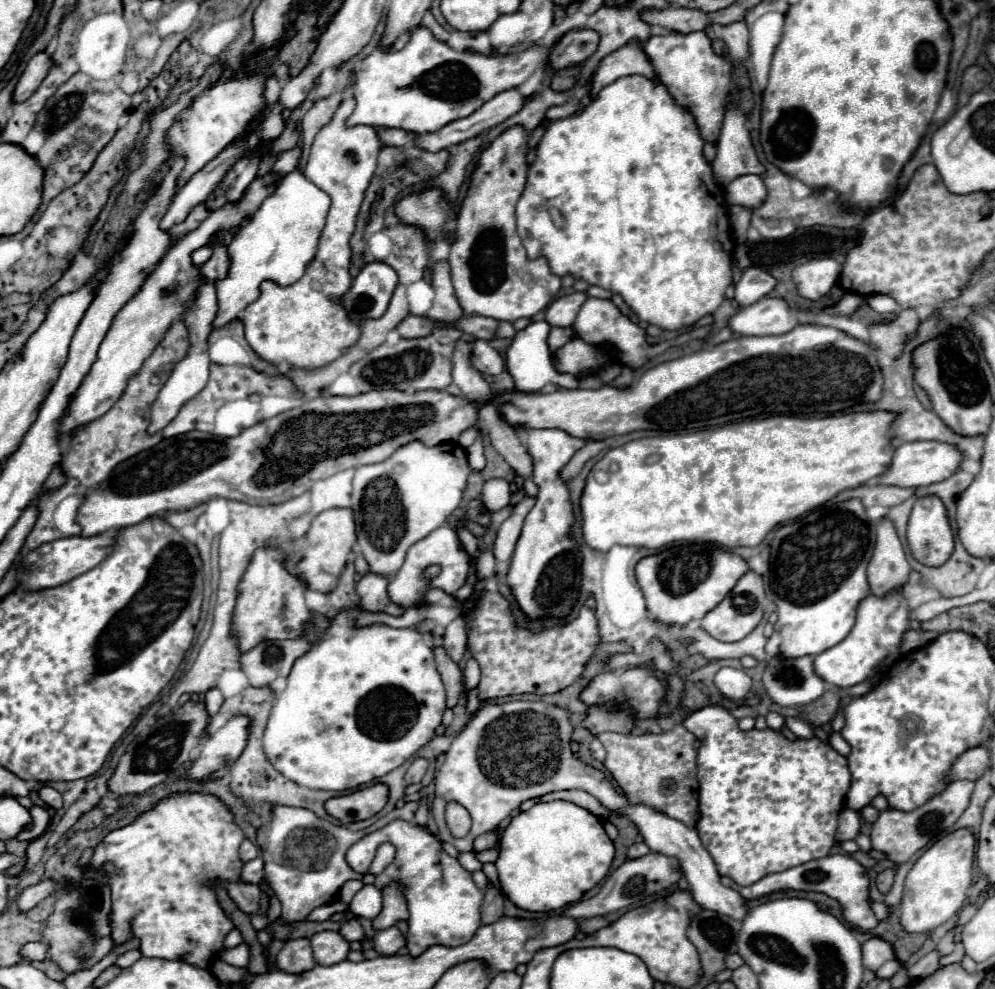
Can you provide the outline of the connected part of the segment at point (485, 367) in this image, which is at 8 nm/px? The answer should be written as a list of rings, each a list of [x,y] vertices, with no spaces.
[[[475,340],[471,362],[485,376],[499,376],[505,370],[505,360],[501,354],[493,350],[485,340]]]

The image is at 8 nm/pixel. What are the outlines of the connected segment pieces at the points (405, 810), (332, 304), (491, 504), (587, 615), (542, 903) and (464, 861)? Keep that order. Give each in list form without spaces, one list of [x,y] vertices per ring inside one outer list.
[[[407,802],[401,808],[391,810],[387,816],[379,818],[365,830],[353,832],[345,826],[337,826],[329,820],[319,818],[315,812],[307,808],[291,808],[281,804],[263,804],[259,812],[259,830],[257,830],[257,844],[261,848],[261,858],[265,862],[265,878],[275,890],[283,910],[281,918],[285,922],[305,920],[311,910],[323,904],[333,904],[339,900],[339,890],[347,880],[361,880],[363,876],[353,872],[351,866],[345,862],[345,852],[361,840],[365,834],[371,834],[393,820],[413,822],[417,802]]]
[[[347,96],[335,112],[327,128],[317,134],[305,174],[315,186],[331,196],[331,208],[325,228],[321,232],[319,250],[307,266],[301,280],[289,286],[275,286],[271,282],[261,284],[261,296],[251,302],[241,316],[245,338],[255,354],[273,366],[287,362],[289,368],[317,370],[341,358],[351,346],[357,344],[360,326],[355,324],[343,308],[343,296],[351,288],[349,238],[355,230],[355,218],[367,190],[367,184],[377,166],[377,154],[381,140],[371,126],[347,128],[347,118],[355,108],[355,98]]]
[[[491,478],[483,484],[483,492],[481,492],[481,500],[483,504],[489,508],[489,512],[497,512],[501,508],[505,508],[509,504],[511,498],[511,490],[509,490],[509,482],[503,478]]]
[[[497,590],[485,592],[467,622],[467,646],[471,656],[481,666],[481,680],[477,686],[481,702],[513,694],[555,694],[573,684],[581,676],[585,662],[591,658],[595,646],[599,644],[593,606],[593,598],[589,598],[581,608],[579,618],[567,626],[531,634],[529,630],[515,630],[509,602]]]
[[[553,800],[553,802],[537,802],[525,812],[519,812],[511,824],[503,830],[499,840],[499,856],[495,860],[499,882],[503,894],[519,908],[529,912],[553,912],[561,910],[569,904],[581,900],[581,896],[597,886],[609,872],[611,862],[615,856],[613,842],[609,840],[603,824],[597,816],[589,810],[567,802],[567,800]]]
[[[461,852],[461,854],[457,856],[457,860],[459,860],[459,864],[461,864],[465,870],[469,870],[469,872],[481,870],[481,862],[475,858],[473,852]]]

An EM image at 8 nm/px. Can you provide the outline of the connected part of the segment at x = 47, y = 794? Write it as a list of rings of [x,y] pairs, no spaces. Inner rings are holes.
[[[43,786],[43,788],[39,790],[39,796],[41,796],[41,800],[43,800],[45,804],[49,804],[49,806],[55,808],[55,810],[59,810],[61,804],[63,804],[61,794],[59,794],[55,788],[51,788],[51,786]]]

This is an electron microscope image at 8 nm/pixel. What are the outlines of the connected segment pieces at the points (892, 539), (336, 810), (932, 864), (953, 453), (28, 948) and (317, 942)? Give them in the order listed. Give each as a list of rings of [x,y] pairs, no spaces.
[[[889,520],[877,522],[877,544],[867,568],[867,582],[873,596],[885,598],[899,590],[909,578],[909,564],[901,542],[895,534],[895,526]]]
[[[373,784],[363,790],[355,790],[351,794],[327,800],[325,810],[343,824],[349,824],[375,816],[387,804],[387,798],[389,788],[385,784]]]
[[[959,828],[939,838],[923,856],[915,862],[905,878],[905,890],[901,900],[901,926],[907,932],[931,932],[945,924],[963,906],[967,892],[973,884],[973,860],[975,860],[975,836],[971,828]]]
[[[937,440],[905,442],[897,446],[891,468],[883,476],[879,476],[879,482],[891,484],[891,486],[911,486],[911,488],[929,486],[929,484],[943,482],[949,476],[953,476],[959,470],[961,460],[963,460],[963,452],[957,446],[947,444],[947,442],[937,442]]]
[[[37,940],[37,942],[27,942],[21,948],[21,960],[27,962],[43,962],[49,958],[49,944],[45,940]]]
[[[319,932],[311,938],[311,948],[317,964],[331,966],[347,960],[349,942],[339,932]]]

